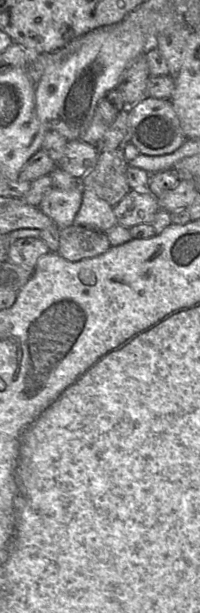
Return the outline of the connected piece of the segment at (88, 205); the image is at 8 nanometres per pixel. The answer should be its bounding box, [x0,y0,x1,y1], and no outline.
[73,189,117,232]

